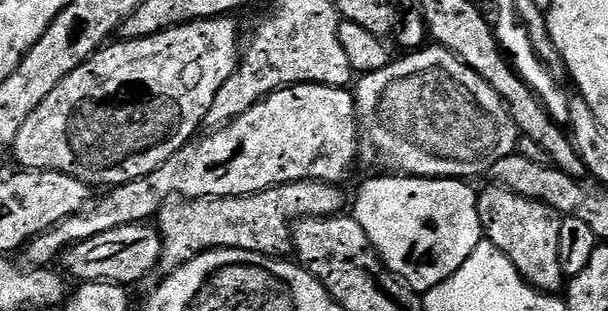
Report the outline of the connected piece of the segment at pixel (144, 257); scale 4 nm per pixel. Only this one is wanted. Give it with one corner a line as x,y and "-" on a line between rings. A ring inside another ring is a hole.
134,222
121,228
113,228
109,232
101,232
101,236
93,236
89,240
81,240
73,244
69,249
64,250
61,255
62,269
68,275
79,278
80,283
85,282
117,282
120,284
132,284
139,282
152,269
153,271
159,265
159,258
163,255
163,239
159,237
158,229
151,224
140,224

